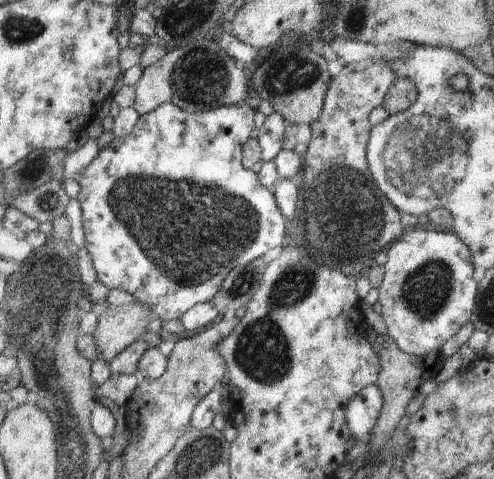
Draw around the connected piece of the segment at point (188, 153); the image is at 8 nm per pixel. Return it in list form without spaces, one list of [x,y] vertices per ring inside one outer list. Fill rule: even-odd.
[[[174,102],[162,104],[155,112],[142,115],[136,131],[128,139],[116,138],[110,146],[103,148],[94,164],[76,178],[82,187],[78,199],[84,210],[87,250],[92,254],[99,280],[105,286],[108,286],[110,290],[126,290],[128,293],[134,294],[138,302],[149,307],[151,312],[161,320],[181,320],[196,305],[210,303],[215,299],[228,272],[232,272],[238,266],[251,264],[269,250],[285,245],[286,220],[277,206],[275,193],[263,186],[257,174],[243,164],[243,148],[250,138],[252,130],[255,129],[254,111],[250,110],[248,105],[239,105],[188,113]]]

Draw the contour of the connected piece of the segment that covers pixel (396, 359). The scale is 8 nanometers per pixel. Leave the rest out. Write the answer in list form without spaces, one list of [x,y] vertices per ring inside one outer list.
[[[378,335],[370,344],[372,350],[378,356],[381,367],[375,385],[382,392],[383,408],[376,422],[370,444],[370,451],[379,451],[389,443],[389,438],[392,437],[400,420],[406,415],[408,404],[419,393],[419,388],[424,380],[434,377],[436,368],[431,359],[404,353],[396,346],[389,335]]]

